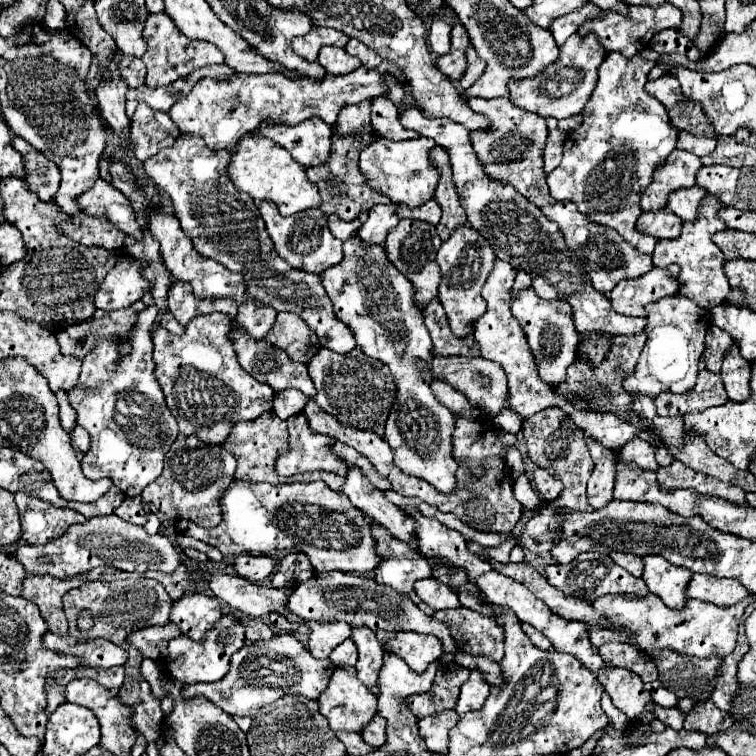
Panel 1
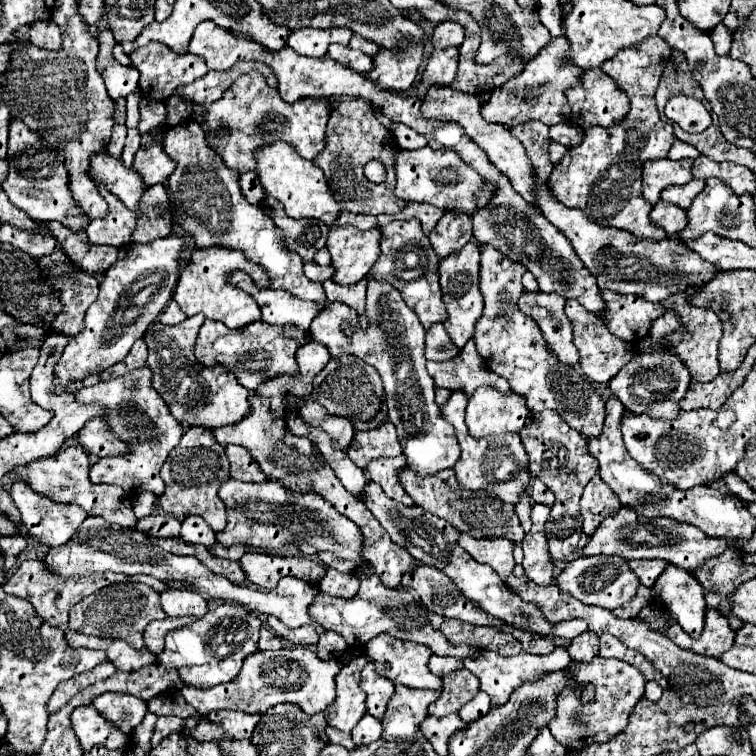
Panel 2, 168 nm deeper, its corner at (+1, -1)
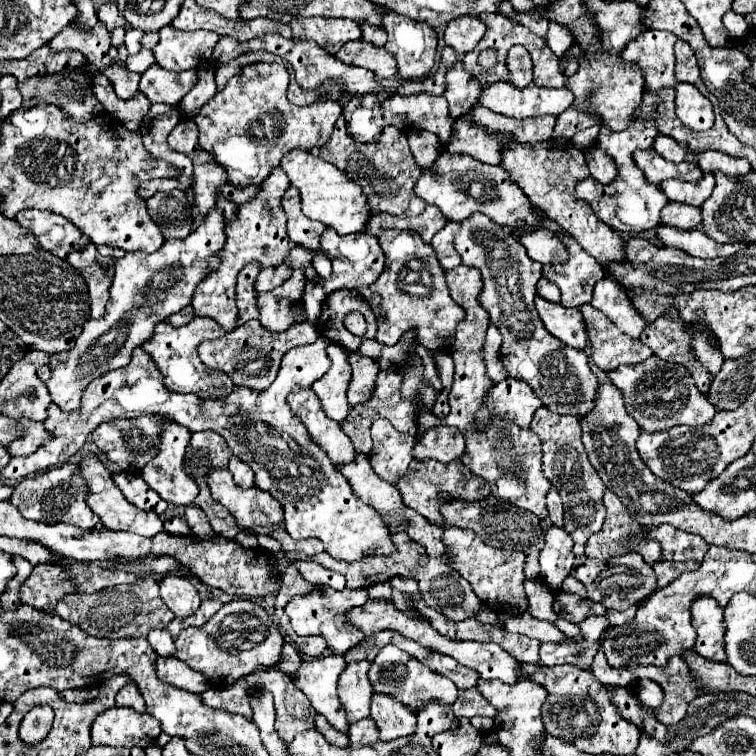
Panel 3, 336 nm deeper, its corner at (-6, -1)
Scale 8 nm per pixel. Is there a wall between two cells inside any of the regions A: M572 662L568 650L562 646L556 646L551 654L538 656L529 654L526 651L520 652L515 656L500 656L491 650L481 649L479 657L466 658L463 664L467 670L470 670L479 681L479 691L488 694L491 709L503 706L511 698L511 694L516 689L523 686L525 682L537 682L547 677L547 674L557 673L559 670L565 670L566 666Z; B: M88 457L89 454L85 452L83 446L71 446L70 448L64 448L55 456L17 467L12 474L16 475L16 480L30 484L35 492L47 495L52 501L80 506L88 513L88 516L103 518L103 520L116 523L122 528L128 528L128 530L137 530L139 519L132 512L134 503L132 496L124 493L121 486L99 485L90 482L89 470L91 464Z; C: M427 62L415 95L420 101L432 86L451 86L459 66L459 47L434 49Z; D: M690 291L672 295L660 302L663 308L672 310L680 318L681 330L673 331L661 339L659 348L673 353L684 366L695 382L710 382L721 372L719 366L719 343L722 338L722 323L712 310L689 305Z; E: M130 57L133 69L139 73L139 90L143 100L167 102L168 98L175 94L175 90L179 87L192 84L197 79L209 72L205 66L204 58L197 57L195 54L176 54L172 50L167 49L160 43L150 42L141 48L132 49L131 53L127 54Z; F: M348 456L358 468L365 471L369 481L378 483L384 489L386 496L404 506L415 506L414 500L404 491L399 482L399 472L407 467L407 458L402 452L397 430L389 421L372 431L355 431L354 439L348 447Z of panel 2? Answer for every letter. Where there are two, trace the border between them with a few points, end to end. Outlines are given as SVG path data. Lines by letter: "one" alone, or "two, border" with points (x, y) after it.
A: one
B: one
C: one
D: one
E: one
F: two, border (402, 454), (377, 458), (367, 466), (365, 471)

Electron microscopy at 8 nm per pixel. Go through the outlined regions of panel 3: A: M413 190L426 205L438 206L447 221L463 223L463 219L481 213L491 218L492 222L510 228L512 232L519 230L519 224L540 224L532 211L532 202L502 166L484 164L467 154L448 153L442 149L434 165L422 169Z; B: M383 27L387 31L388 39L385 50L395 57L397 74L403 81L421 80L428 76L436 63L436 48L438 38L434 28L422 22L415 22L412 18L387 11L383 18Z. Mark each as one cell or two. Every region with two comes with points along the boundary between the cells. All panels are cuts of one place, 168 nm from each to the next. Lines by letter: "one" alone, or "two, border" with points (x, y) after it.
A: one
B: one

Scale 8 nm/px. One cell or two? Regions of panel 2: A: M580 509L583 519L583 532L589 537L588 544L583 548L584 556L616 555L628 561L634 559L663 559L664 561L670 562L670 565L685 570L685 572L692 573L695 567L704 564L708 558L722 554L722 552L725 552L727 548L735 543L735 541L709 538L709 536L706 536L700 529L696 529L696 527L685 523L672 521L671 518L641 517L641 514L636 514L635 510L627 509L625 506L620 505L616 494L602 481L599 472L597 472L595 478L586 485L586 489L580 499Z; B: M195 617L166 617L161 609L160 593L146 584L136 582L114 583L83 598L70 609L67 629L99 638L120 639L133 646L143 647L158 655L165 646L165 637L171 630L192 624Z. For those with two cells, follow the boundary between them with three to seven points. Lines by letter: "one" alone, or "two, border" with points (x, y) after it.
A: two, border (621, 506), (615, 513), (608, 515), (590, 537)
B: two, border (165, 617), (153, 620), (145, 628), (142, 634), (145, 646)

